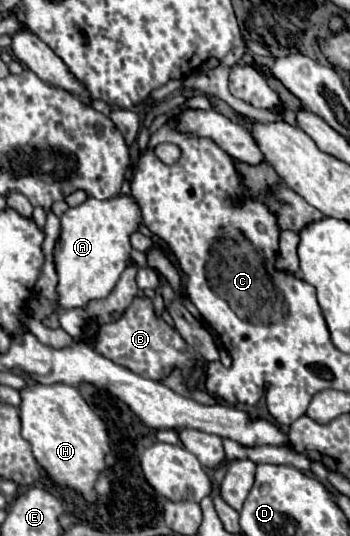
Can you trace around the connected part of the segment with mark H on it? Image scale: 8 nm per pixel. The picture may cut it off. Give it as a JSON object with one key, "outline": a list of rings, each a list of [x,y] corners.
{"outline":[[[32,384],[20,390],[20,396],[22,438],[30,442],[36,462],[56,484],[80,494],[88,506],[96,504],[98,494],[94,486],[98,476],[106,474],[106,454],[110,454],[110,432],[106,430],[106,422],[90,410],[76,386]]]}

